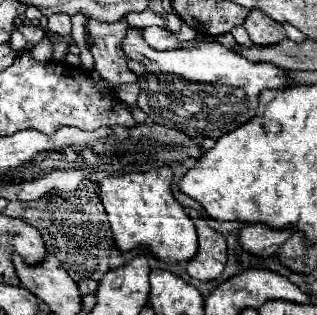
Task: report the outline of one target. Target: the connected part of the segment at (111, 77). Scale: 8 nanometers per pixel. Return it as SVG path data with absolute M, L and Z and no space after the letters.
M126 18L120 22L86 22L86 34L92 38L92 56L94 56L94 68L100 72L104 80L110 84L132 84L138 82L140 76L136 76L132 70L128 70L128 56L122 50L124 34L128 30Z

